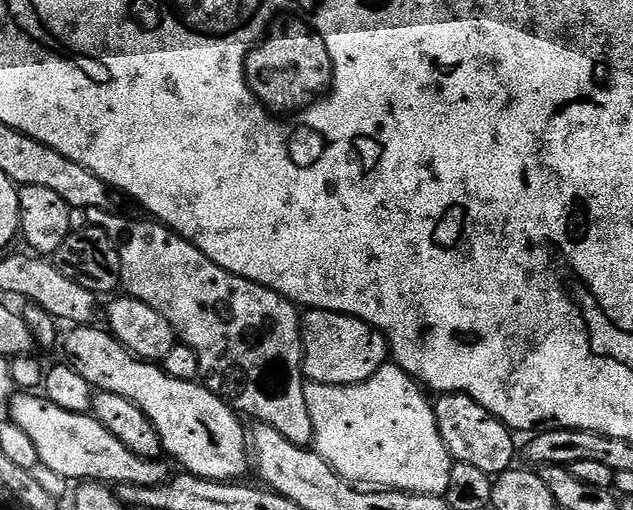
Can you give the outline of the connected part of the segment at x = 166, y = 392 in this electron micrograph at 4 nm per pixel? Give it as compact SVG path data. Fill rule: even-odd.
M74 326L70 333L63 335L60 340L62 348L61 363L67 364L80 378L90 383L90 387L100 392L111 392L120 398L128 398L144 415L156 426L156 434L162 439L163 453L183 464L185 471L192 476L199 476L205 480L220 480L234 482L246 472L248 464L248 428L241 424L239 413L235 412L226 401L215 392L192 380L172 378L157 363L140 360L122 344L119 344L109 331L102 332L95 326Z

